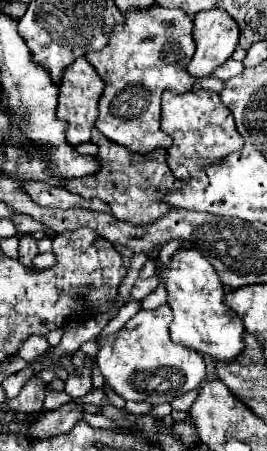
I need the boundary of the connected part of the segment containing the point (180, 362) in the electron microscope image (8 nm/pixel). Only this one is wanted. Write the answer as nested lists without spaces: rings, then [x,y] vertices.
[[[162,305],[154,311],[140,311],[120,331],[98,337],[96,365],[106,385],[126,401],[144,401],[150,405],[172,403],[178,395],[198,389],[206,381],[206,365],[202,355],[188,351],[170,341],[168,325],[172,309]]]

